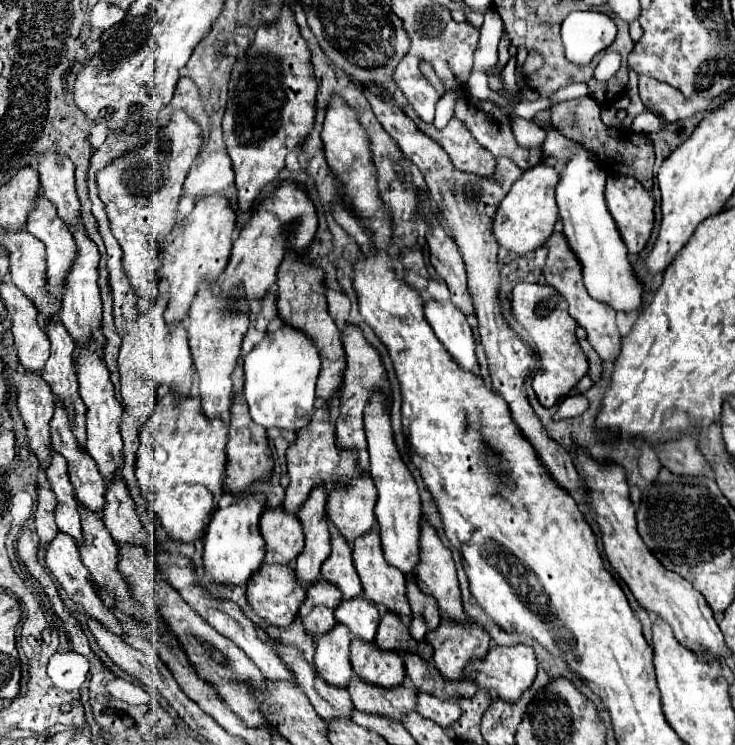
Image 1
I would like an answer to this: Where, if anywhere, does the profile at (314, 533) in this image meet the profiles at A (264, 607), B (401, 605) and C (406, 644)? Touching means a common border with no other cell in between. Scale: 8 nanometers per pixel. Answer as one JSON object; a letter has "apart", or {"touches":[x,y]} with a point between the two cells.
{"A":{"touches":[297,580]},"B":"apart","C":"apart"}

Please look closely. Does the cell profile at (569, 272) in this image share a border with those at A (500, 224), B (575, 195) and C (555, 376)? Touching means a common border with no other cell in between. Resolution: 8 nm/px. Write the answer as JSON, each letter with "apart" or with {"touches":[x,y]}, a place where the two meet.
{"A":{"touches":[546,237]},"B":{"touches":[582,273]},"C":{"touches":[564,298]}}

